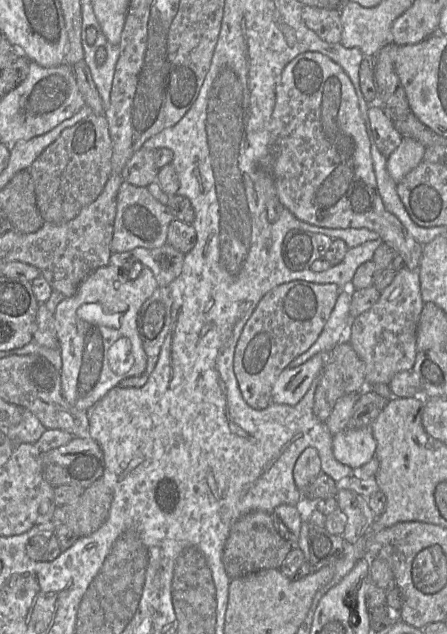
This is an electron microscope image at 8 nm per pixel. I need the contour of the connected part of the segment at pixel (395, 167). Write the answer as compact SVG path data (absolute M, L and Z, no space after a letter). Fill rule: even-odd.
M402 138L400 145L387 159L387 171L396 184L423 161L425 149L412 138Z

